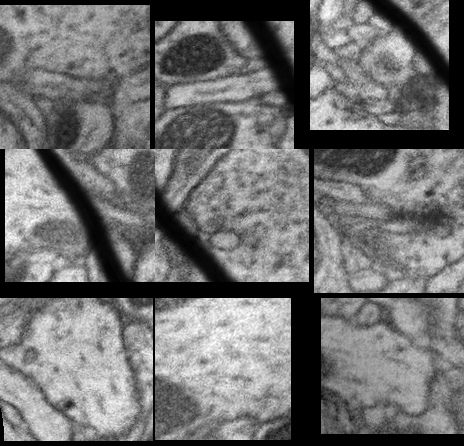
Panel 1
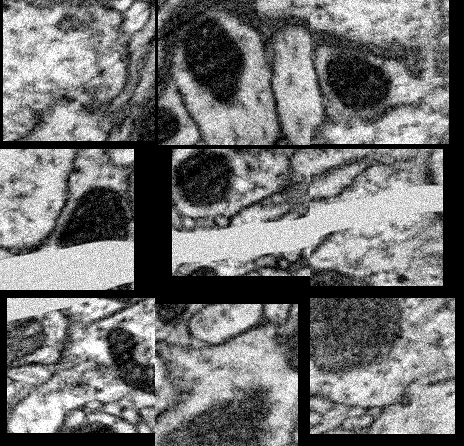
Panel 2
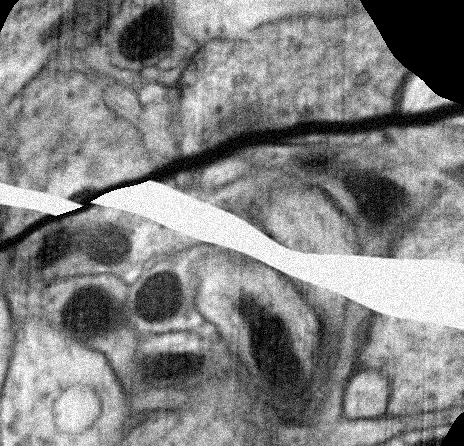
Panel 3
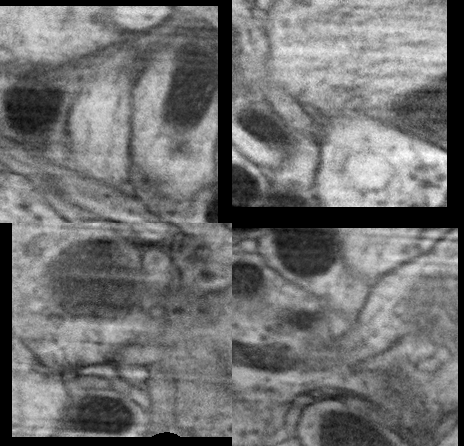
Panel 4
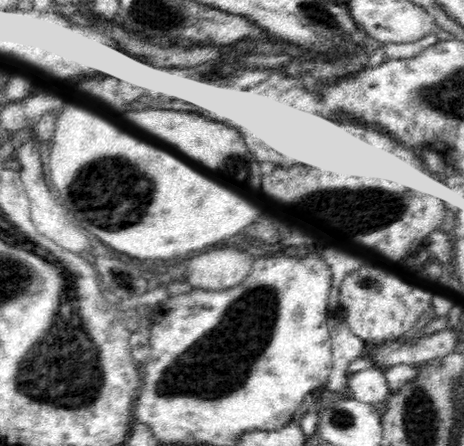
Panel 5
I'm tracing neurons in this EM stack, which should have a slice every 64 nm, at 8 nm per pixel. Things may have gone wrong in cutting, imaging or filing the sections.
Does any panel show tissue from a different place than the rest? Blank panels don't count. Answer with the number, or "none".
5

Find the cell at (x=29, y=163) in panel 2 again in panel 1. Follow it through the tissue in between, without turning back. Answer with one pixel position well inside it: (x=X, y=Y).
(x=73, y=346)

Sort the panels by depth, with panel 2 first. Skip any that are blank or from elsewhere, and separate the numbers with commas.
2, 4, 3, 1

